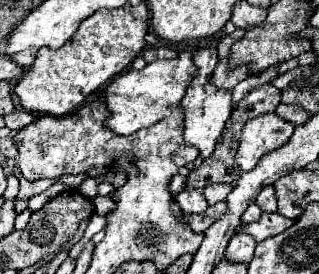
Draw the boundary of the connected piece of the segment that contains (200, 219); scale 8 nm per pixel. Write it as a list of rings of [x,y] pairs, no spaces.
[[[173,195],[171,210],[176,214],[180,214],[192,226],[192,230],[207,230],[218,218],[222,218],[226,211],[226,203],[219,203],[219,205],[209,206],[202,214],[186,214],[182,212],[176,202],[176,196]]]

